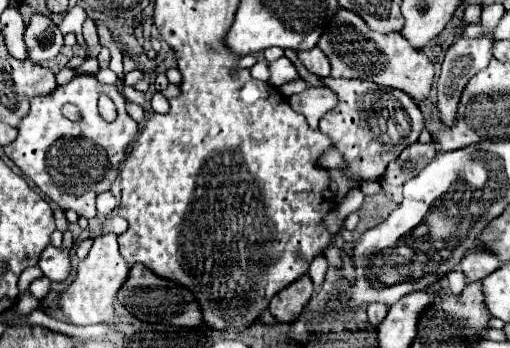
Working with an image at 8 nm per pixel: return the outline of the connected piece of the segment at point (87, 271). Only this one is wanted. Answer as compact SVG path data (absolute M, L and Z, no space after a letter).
M106 233L94 239L90 253L80 259L76 279L60 293L56 301L56 311L60 311L68 323L72 325L94 325L94 323L110 323L116 315L114 303L118 299L118 291L122 289L126 277L130 273L130 265L124 261L118 249L118 237L114 233Z

